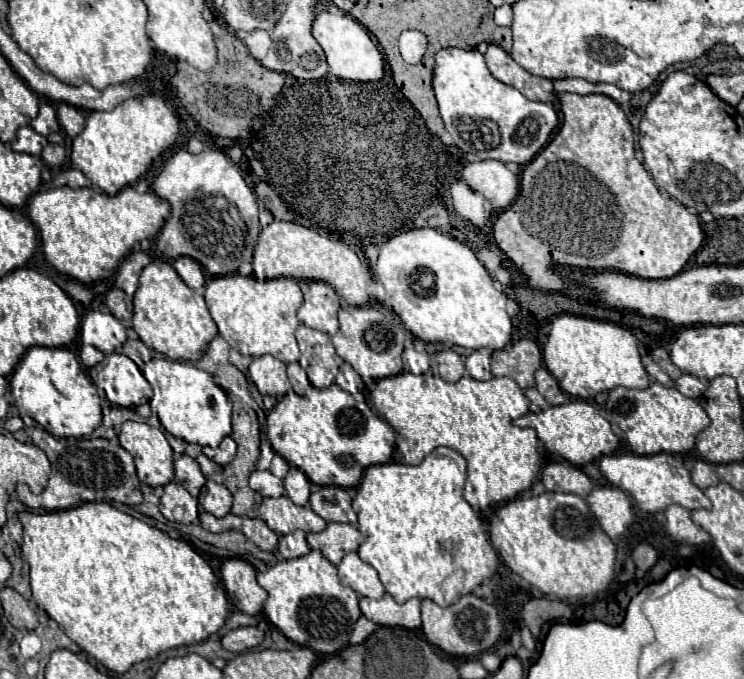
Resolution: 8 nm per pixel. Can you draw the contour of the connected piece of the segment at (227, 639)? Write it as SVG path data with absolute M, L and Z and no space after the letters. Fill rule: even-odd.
M246 626L246 628L236 628L236 630L228 630L222 634L220 642L226 650L230 652L244 652L248 648L258 646L264 640L264 632L260 628L254 626Z

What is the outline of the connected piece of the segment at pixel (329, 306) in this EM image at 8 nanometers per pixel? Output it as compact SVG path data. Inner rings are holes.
M300 280L300 288L304 294L304 304L298 310L298 318L304 326L326 332L334 336L338 332L338 310L340 300L336 292L324 284L314 280Z

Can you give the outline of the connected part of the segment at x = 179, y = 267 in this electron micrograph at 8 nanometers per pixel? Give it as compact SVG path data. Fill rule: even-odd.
M176 258L172 262L172 266L176 268L176 272L184 280L184 284L190 286L192 290L198 290L198 288L204 286L204 272L202 272L202 266L196 260L192 260L192 258Z

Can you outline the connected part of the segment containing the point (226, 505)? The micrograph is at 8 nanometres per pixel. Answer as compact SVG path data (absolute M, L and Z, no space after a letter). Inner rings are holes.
M208 480L204 484L204 490L200 492L198 496L198 502L202 506L202 510L214 514L216 518L222 518L230 512L230 506L232 506L232 494L226 486L214 482L214 480Z

